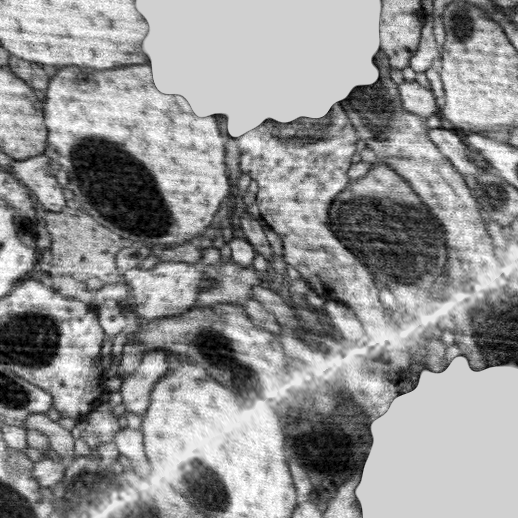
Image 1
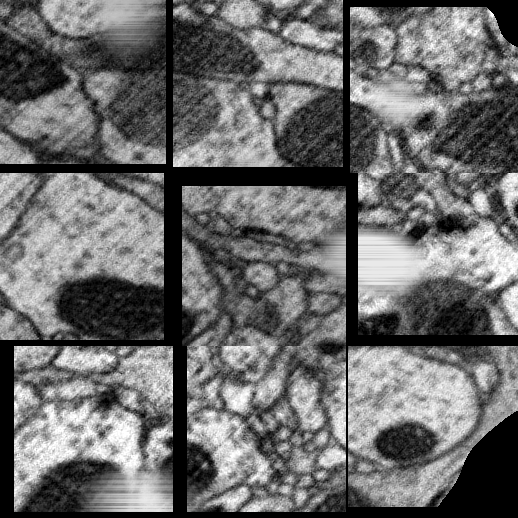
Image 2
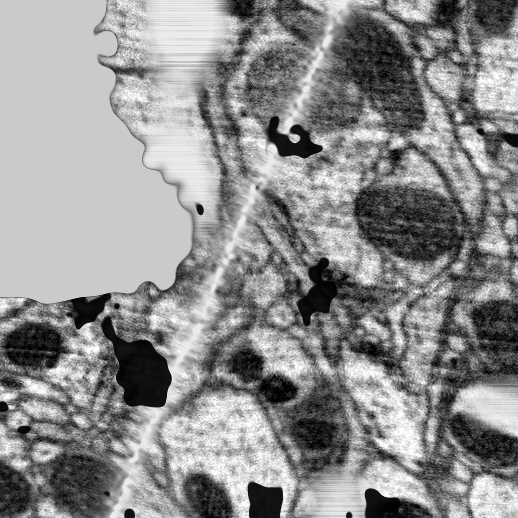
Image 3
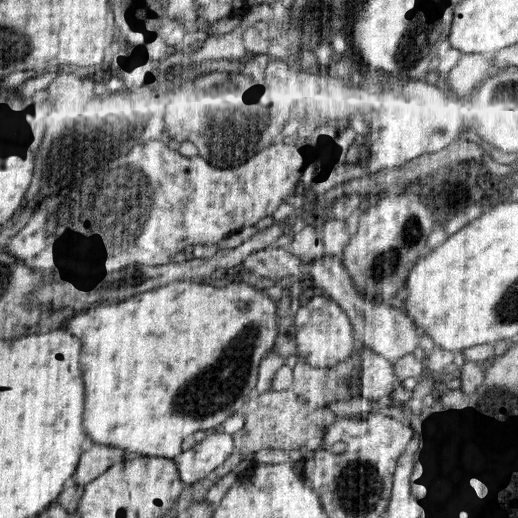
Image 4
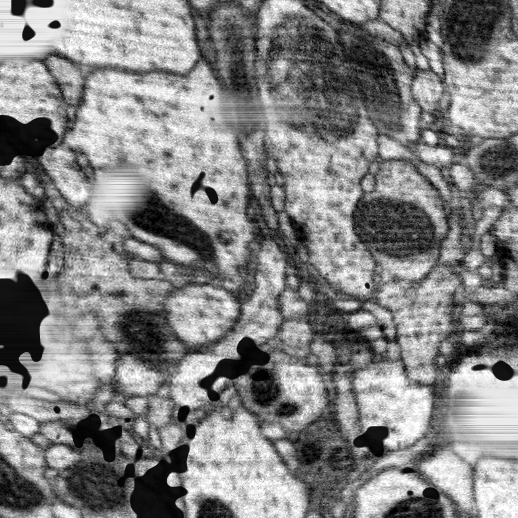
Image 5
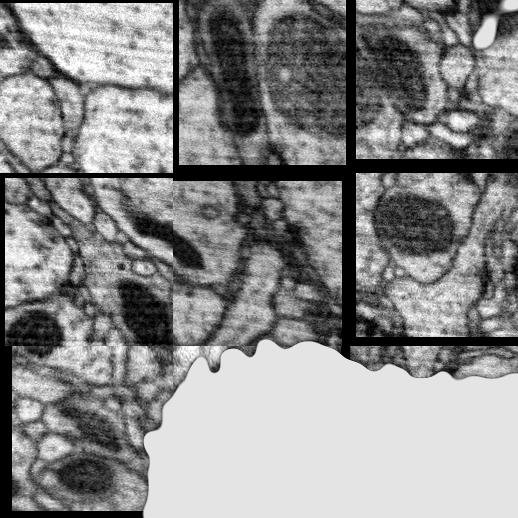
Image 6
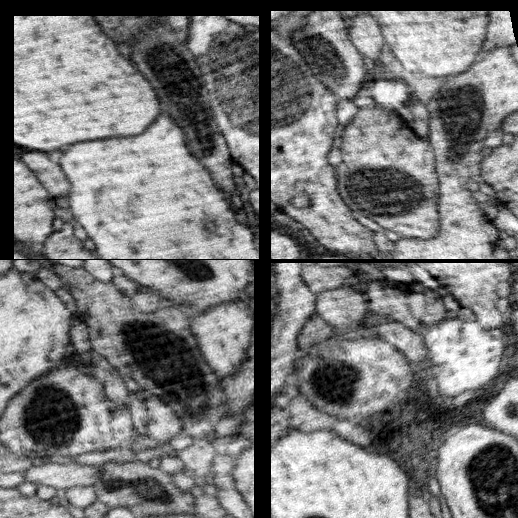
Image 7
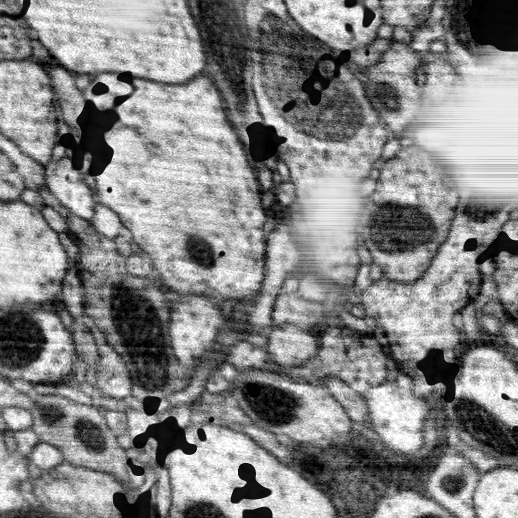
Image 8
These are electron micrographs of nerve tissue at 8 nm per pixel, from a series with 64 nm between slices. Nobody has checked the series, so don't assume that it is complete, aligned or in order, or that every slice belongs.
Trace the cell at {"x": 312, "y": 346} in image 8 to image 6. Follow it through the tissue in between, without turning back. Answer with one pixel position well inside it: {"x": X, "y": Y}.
{"x": 297, "y": 333}

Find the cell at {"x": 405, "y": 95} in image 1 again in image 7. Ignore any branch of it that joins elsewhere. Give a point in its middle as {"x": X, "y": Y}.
{"x": 367, "y": 37}

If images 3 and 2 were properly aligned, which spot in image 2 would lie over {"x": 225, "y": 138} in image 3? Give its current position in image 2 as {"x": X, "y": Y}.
{"x": 144, "y": 186}

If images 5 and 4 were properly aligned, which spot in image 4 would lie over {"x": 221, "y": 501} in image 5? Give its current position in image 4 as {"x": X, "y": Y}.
{"x": 501, "y": 298}

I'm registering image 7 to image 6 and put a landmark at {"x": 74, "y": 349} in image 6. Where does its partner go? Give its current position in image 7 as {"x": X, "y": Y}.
{"x": 95, "y": 429}

